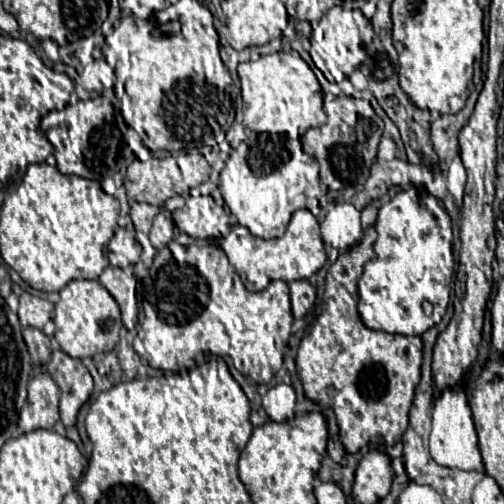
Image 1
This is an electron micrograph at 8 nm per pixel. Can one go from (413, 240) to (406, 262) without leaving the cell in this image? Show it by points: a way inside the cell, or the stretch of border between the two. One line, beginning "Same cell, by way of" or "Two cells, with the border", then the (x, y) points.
Same cell, by way of (403, 253)

